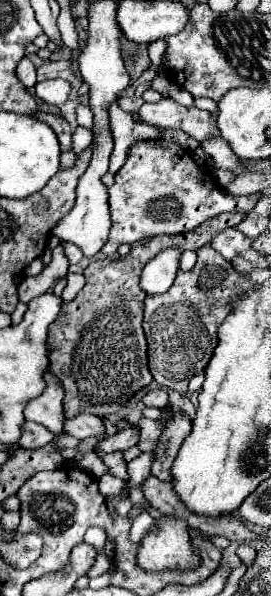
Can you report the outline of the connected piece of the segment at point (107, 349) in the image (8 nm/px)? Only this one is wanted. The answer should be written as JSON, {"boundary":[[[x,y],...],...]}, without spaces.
{"boundary":[[[241,212],[219,214],[193,228],[193,232],[181,232],[179,236],[155,236],[151,242],[135,246],[125,258],[95,260],[85,268],[85,286],[75,300],[63,304],[47,334],[47,348],[51,354],[49,366],[65,386],[63,408],[67,416],[81,412],[97,416],[115,414],[139,388],[153,380],[147,368],[147,342],[141,326],[145,292],[139,288],[139,278],[145,264],[171,246],[199,250],[209,244],[217,232],[237,226],[243,218],[245,214]]]}

